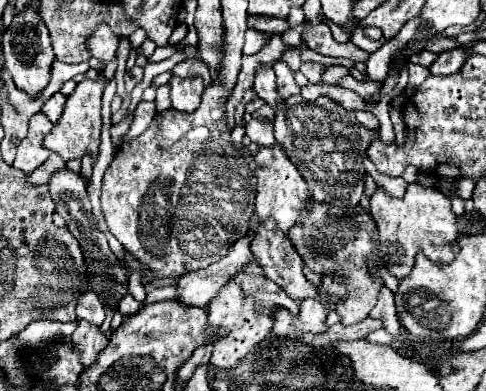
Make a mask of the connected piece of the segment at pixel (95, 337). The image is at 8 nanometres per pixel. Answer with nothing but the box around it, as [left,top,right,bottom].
[71,320,107,366]

